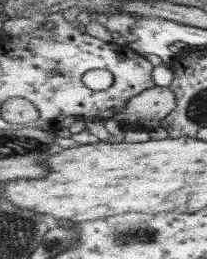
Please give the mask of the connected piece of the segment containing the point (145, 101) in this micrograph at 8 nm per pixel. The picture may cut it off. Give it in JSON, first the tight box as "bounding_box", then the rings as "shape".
{"bounding_box":[112,86,176,131],"shape":[[[157,86],[134,96],[112,119],[118,121],[124,130],[151,131],[161,127],[176,107],[174,91]]]}

